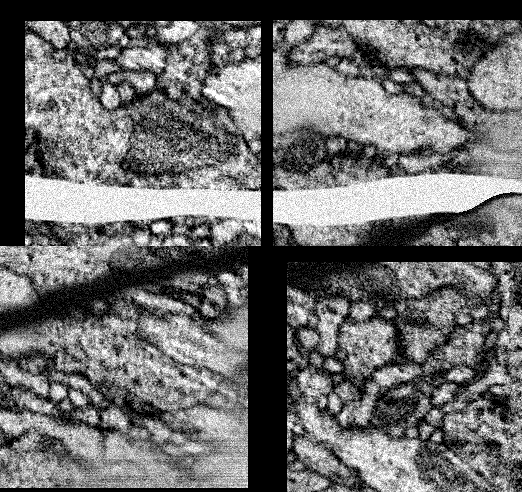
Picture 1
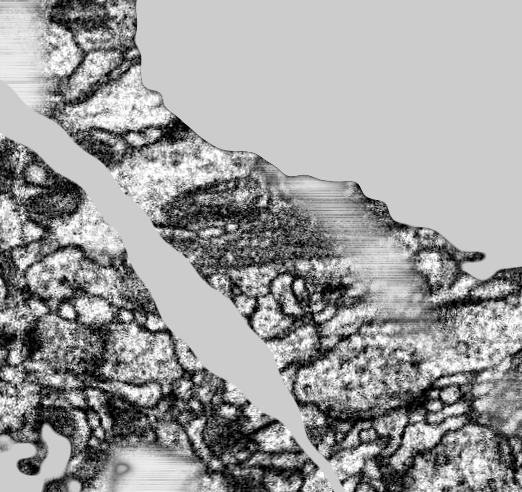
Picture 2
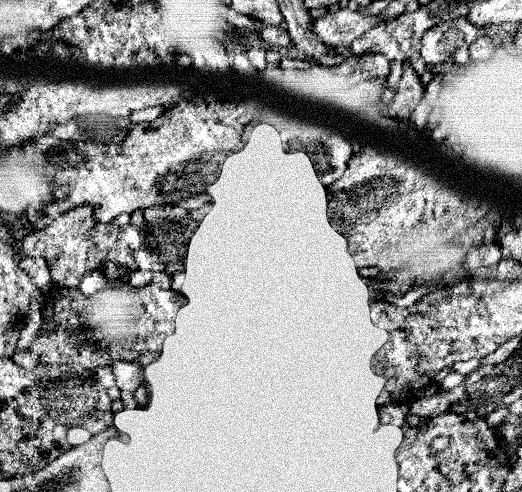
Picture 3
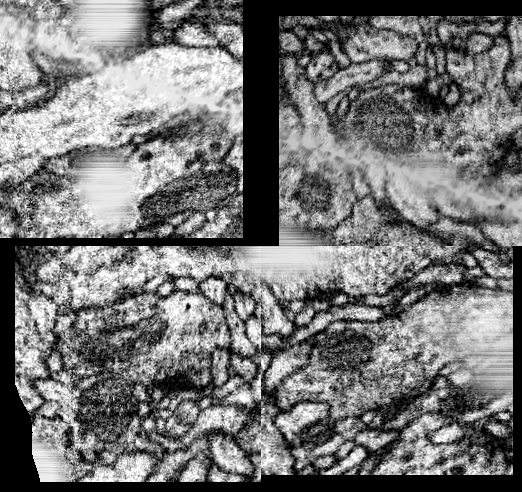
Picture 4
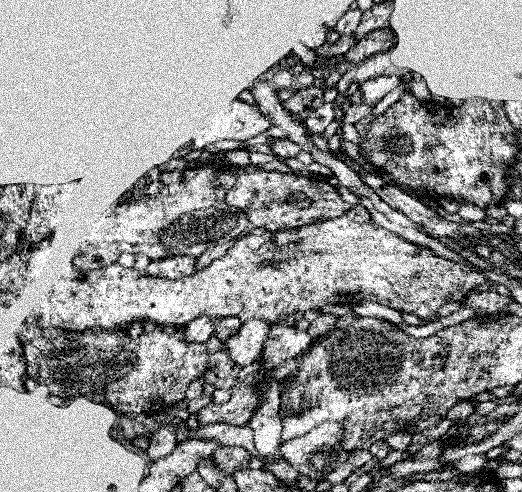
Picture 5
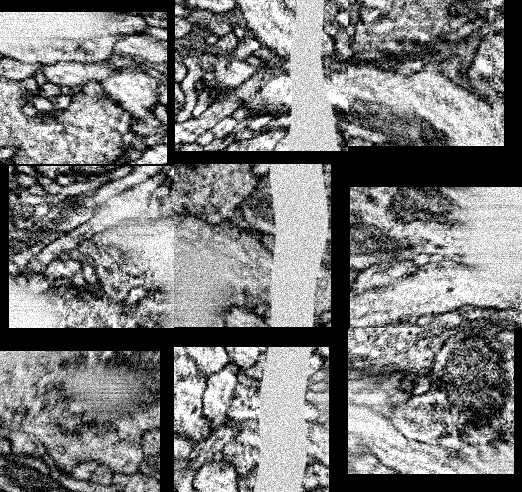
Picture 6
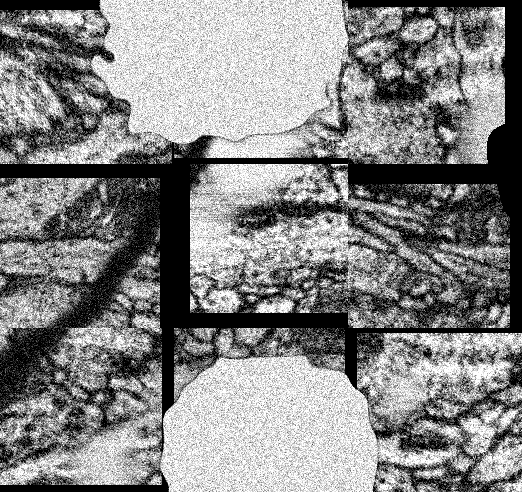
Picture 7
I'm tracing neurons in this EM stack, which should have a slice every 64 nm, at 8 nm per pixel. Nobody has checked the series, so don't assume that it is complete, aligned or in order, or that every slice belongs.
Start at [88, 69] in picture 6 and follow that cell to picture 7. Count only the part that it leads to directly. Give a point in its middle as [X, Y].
[378, 50]

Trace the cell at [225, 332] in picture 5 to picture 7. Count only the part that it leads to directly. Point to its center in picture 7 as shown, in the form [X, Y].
[200, 285]

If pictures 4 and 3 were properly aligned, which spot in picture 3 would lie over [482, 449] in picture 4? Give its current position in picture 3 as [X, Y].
[477, 455]

